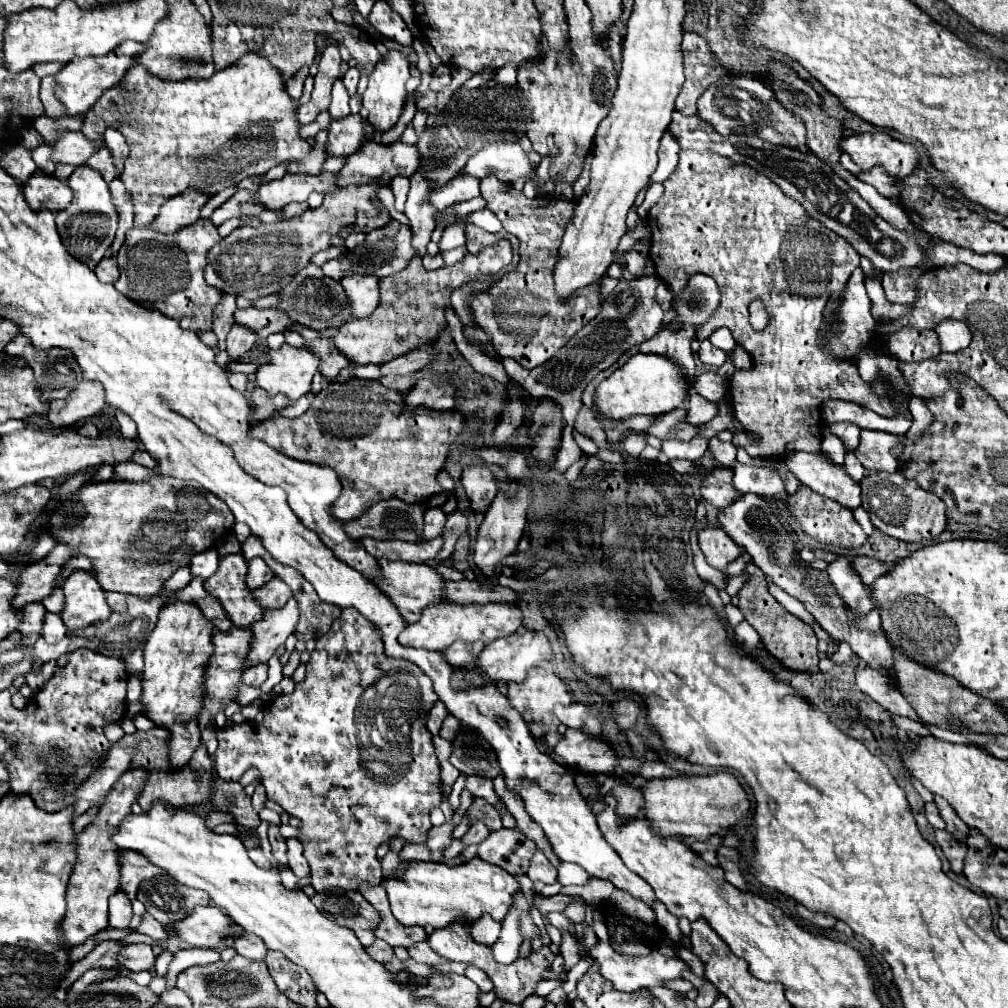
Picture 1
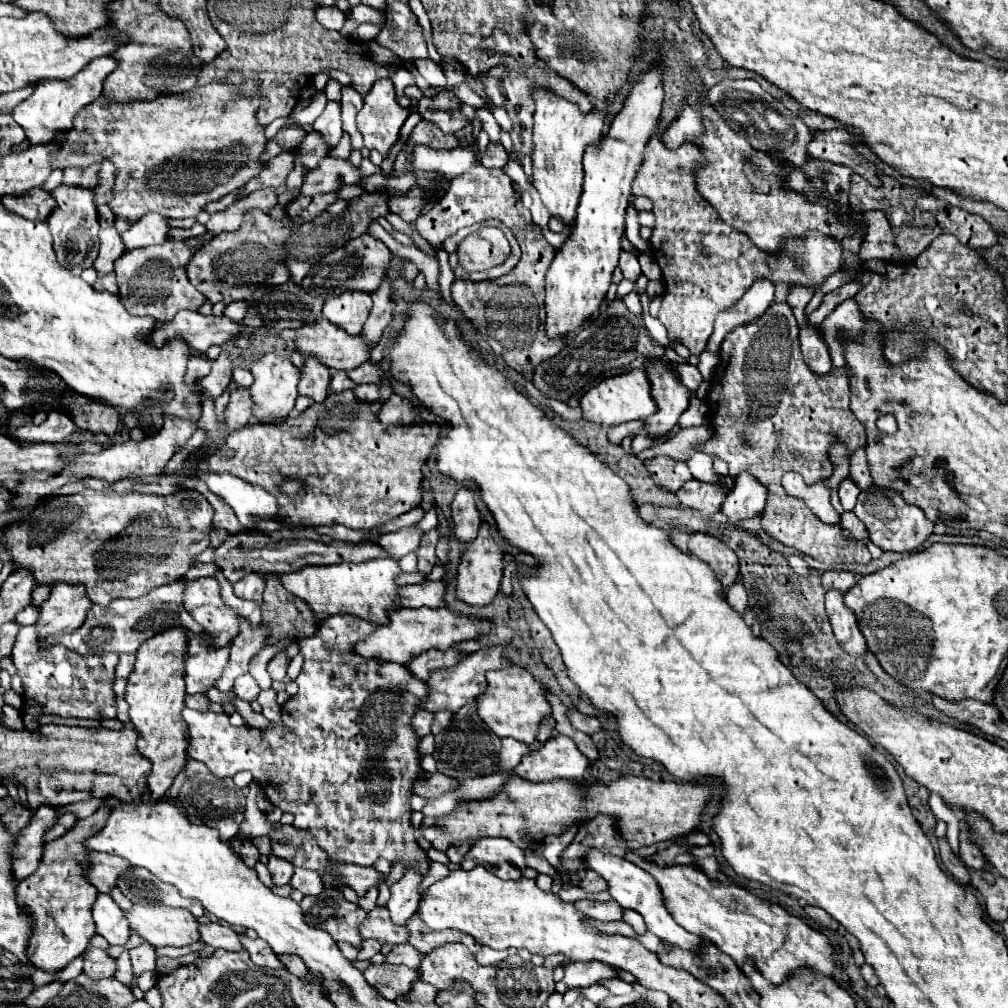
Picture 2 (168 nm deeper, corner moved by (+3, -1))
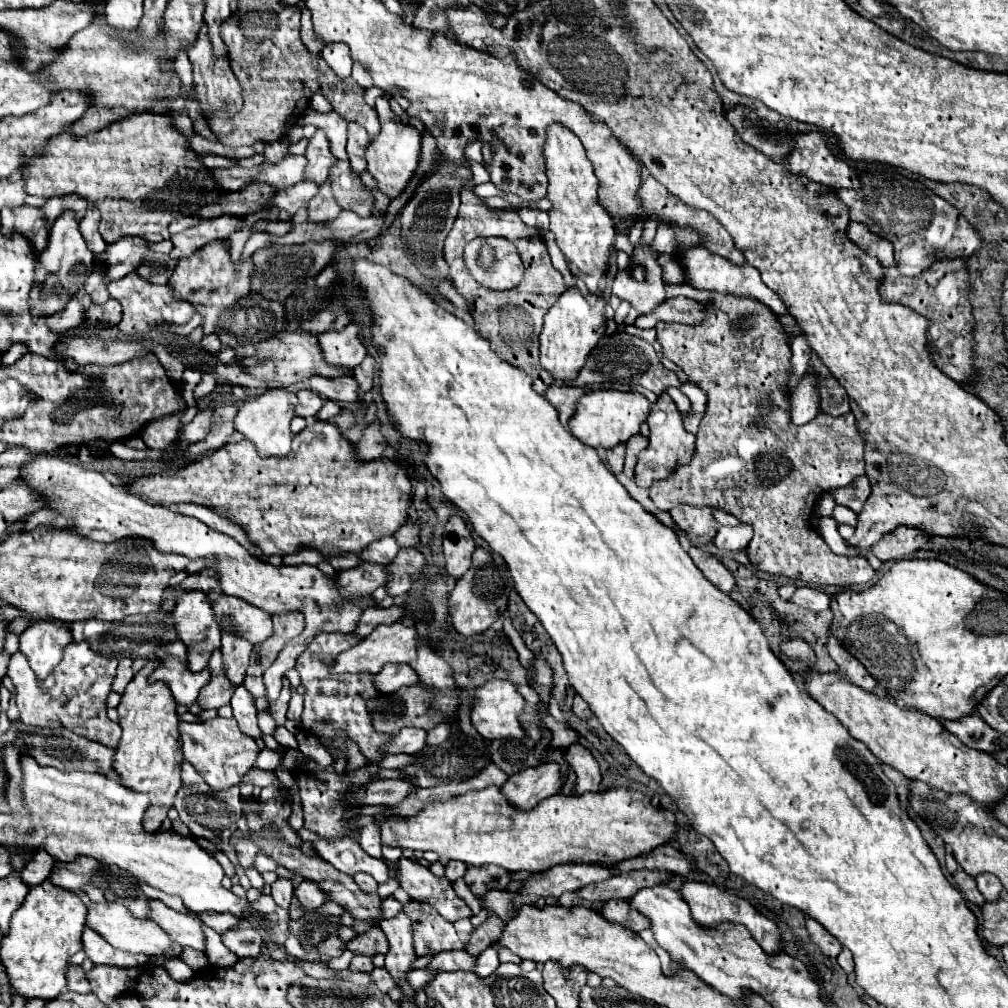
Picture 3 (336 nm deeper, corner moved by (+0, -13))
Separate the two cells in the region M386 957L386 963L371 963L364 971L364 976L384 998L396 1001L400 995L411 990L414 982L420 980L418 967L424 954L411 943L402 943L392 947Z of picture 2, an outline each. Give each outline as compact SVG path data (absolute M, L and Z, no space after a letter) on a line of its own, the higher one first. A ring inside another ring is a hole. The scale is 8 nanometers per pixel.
M402 943L392 947L392 951L386 957L386 963L418 969L424 954L421 954L411 943Z
M371 963L364 971L364 976L384 998L396 1001L400 995L405 995L408 990L411 990L414 982L420 980L420 971L405 965Z

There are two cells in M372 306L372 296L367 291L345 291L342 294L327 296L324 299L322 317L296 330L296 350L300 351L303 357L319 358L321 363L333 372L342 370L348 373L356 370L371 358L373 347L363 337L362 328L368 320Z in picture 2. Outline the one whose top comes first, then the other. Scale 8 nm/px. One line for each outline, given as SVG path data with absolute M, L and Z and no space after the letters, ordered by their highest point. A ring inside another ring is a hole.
M345 291L324 299L322 317L341 326L349 334L359 334L362 333L372 306L372 296L367 291Z
M319 317L318 320L299 327L296 331L298 336L294 342L296 350L300 351L303 357L319 358L321 363L328 366L333 372L337 370L346 373L354 371L371 358L373 347L365 340L363 333L349 334L344 328L332 324L324 317Z

